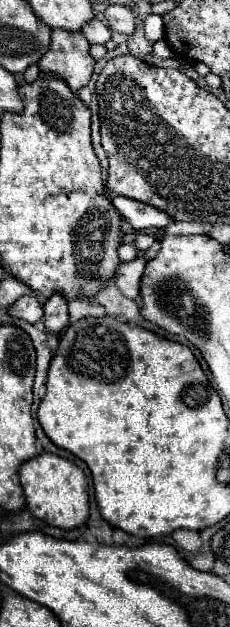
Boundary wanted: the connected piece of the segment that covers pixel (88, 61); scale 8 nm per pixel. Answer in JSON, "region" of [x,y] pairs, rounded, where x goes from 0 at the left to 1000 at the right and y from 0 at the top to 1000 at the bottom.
{"region":[[[226,45],[217,77],[165,99],[174,115],[235,115],[270,121],[313,147],[339,147],[383,134],[409,108],[409,93],[383,77],[391,70],[357,51]]]}

